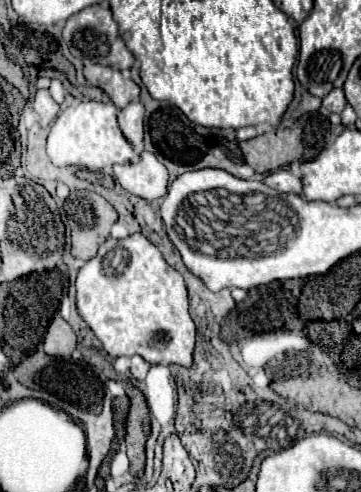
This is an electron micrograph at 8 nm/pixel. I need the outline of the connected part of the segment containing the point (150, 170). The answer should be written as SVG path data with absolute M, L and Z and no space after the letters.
M140 152L138 162L114 166L114 180L134 196L140 196L144 200L156 200L166 194L168 172L154 154Z

